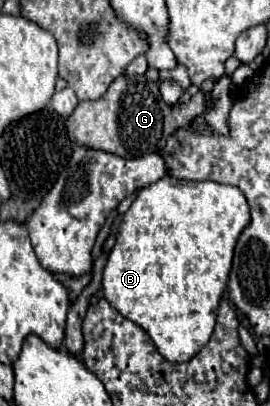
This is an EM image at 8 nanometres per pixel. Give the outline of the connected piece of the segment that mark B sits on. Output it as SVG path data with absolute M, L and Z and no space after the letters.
M173 176L143 188L123 214L117 242L103 272L103 296L125 318L147 330L159 354L169 362L191 360L211 338L219 300L227 286L233 250L239 234L249 224L249 206L235 186L213 180L183 184Z

